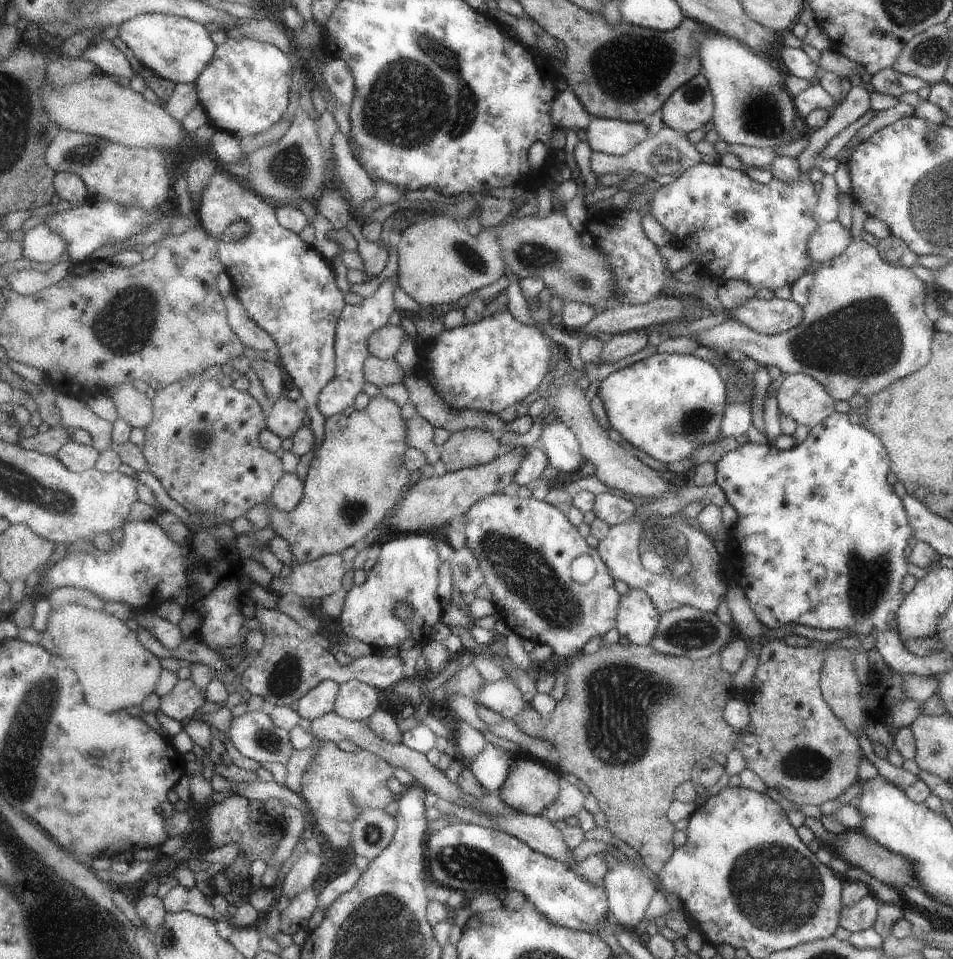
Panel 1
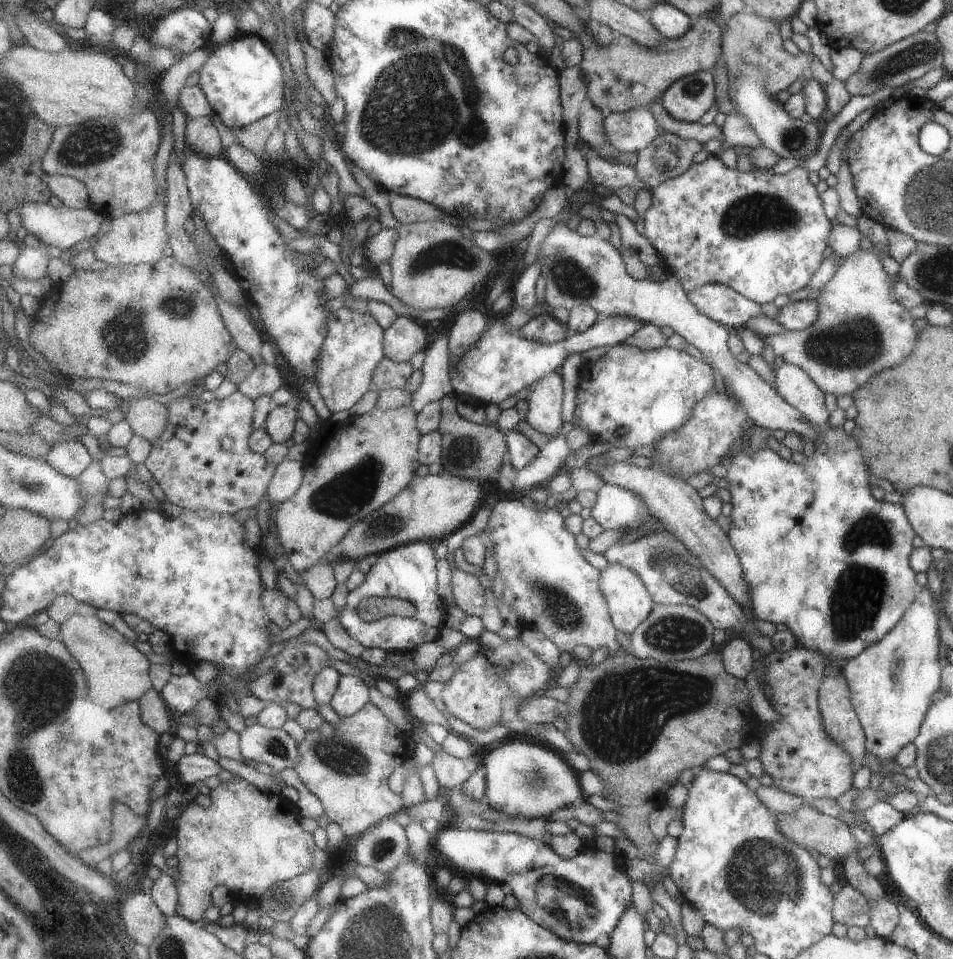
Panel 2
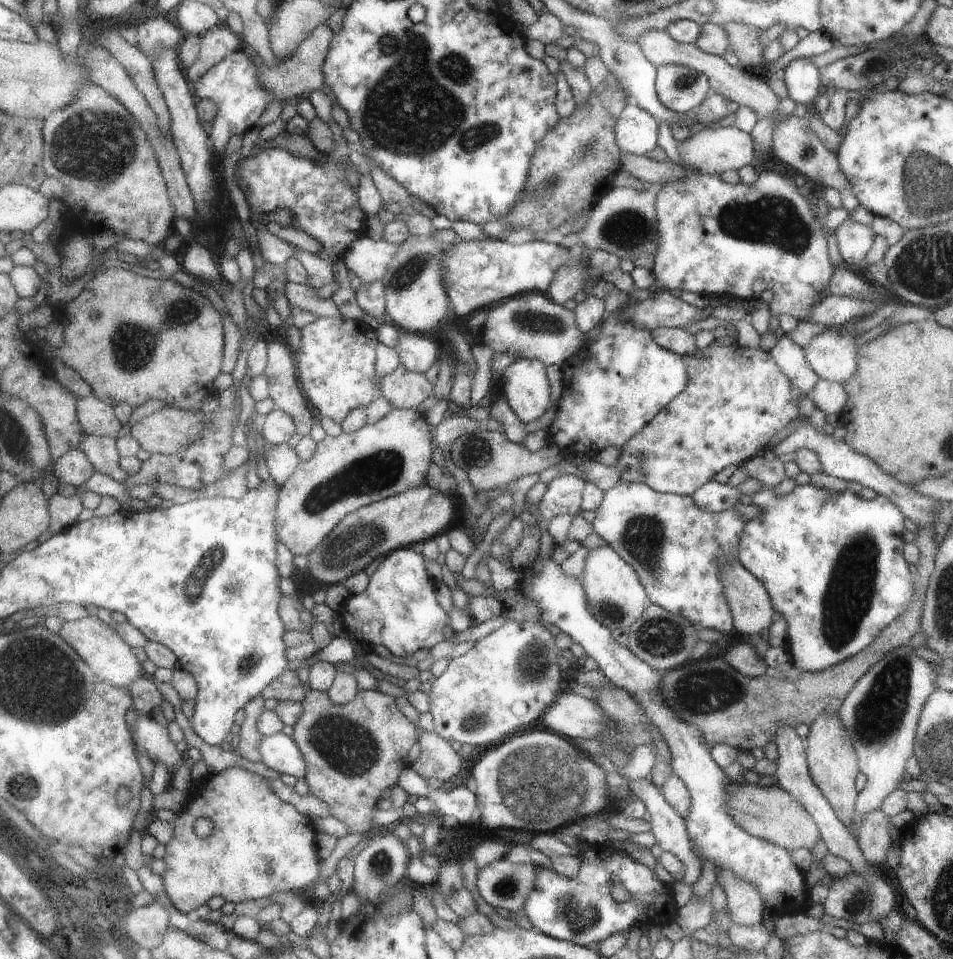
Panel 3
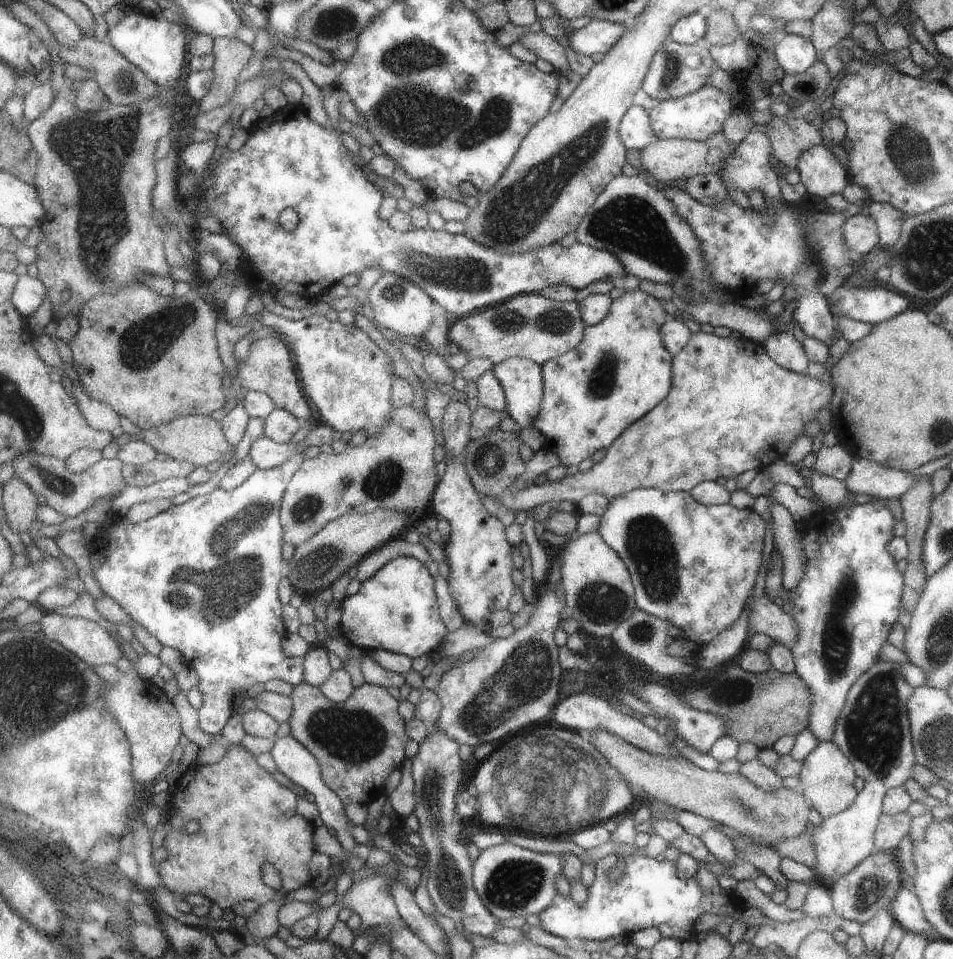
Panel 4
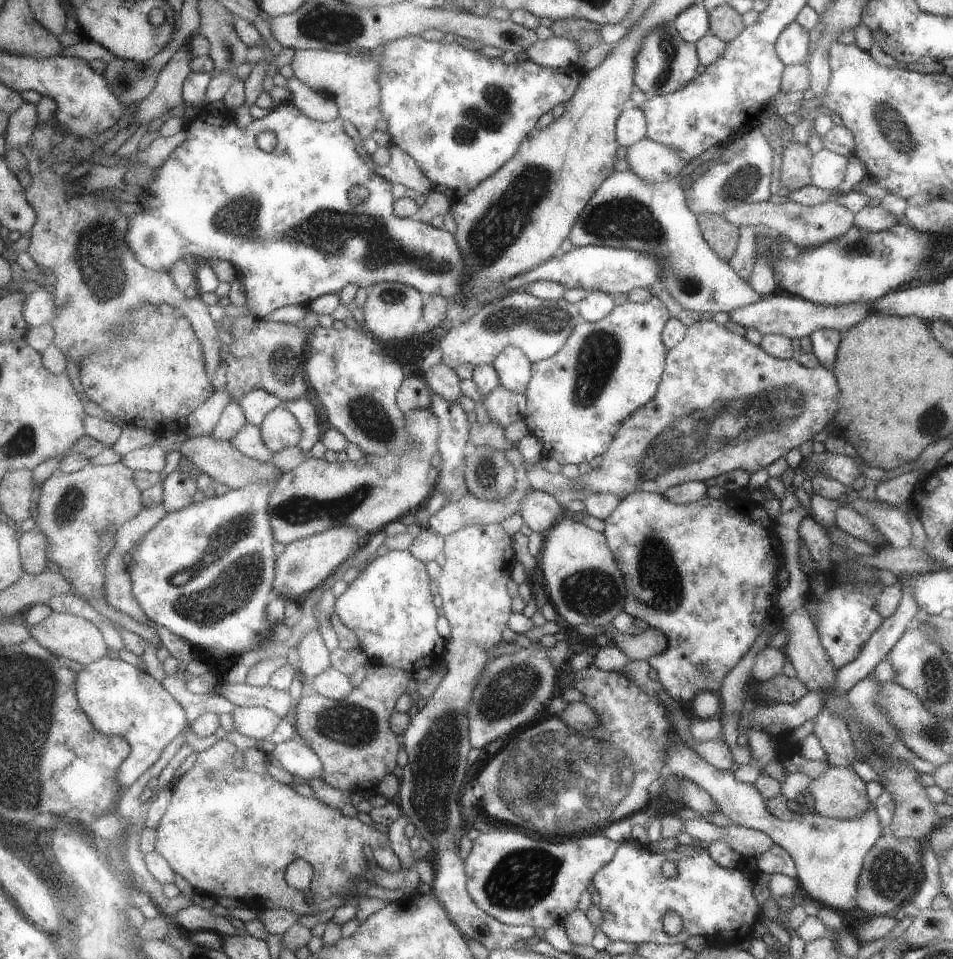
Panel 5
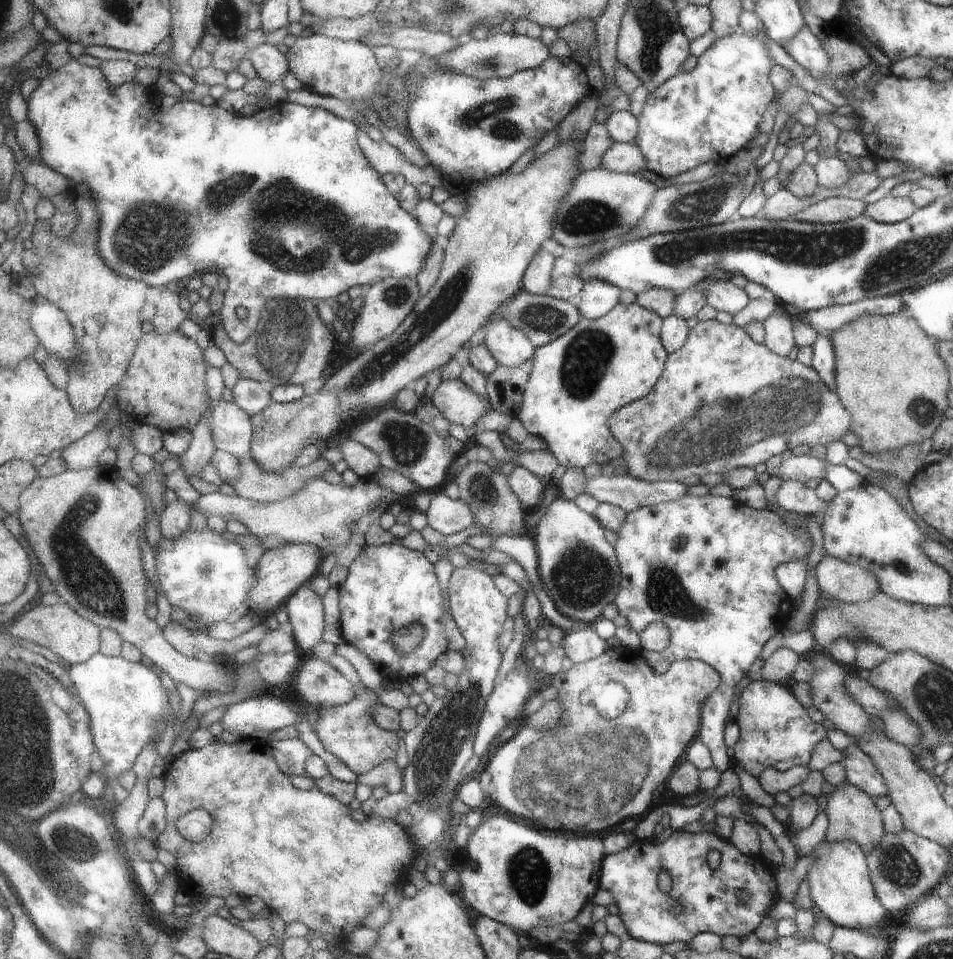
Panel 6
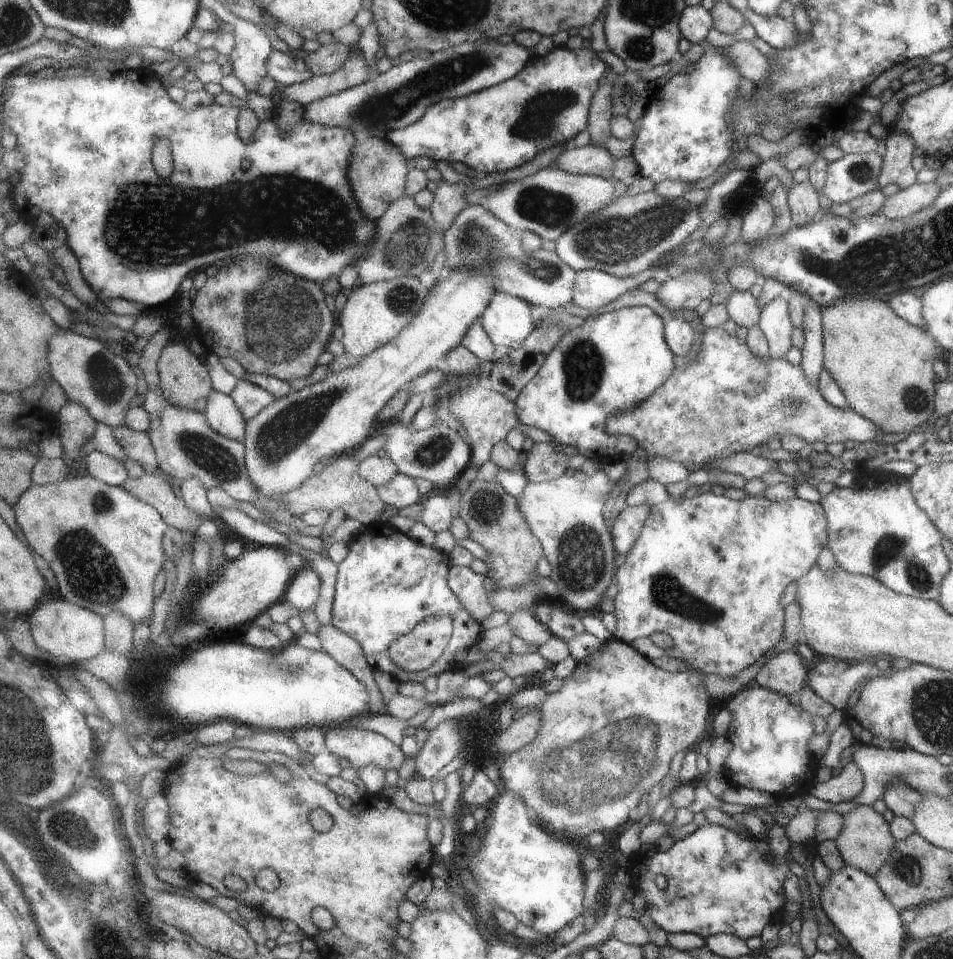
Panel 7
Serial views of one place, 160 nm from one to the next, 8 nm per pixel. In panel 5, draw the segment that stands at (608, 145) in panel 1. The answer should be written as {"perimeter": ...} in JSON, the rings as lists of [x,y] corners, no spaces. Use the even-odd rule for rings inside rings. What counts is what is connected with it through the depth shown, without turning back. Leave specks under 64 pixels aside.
{"perimeter":[[[631,107],[619,115],[616,122],[616,139],[619,145],[629,148],[646,137],[648,124],[643,108]]]}

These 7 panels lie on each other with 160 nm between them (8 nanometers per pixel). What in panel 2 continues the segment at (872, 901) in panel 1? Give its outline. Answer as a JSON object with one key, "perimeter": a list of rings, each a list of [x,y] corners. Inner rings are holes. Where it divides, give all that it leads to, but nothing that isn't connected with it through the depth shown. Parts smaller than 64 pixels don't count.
{"perimeter":[[[842,886],[833,896],[831,916],[834,922],[847,927],[864,927],[868,924],[868,902],[852,886]]]}

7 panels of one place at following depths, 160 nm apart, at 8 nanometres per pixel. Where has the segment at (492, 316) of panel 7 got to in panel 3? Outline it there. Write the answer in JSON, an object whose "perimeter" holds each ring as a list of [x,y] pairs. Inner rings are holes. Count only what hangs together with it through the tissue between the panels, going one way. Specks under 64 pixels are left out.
{"perimeter":[[[539,359],[513,361],[502,374],[500,389],[524,423],[541,418],[551,402],[547,365]]]}

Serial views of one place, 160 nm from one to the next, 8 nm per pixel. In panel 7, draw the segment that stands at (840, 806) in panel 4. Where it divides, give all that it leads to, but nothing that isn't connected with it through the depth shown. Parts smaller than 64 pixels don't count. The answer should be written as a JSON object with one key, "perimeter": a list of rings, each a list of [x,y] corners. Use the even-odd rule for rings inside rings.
{"perimeter":[[[860,805],[850,809],[848,812],[841,814],[843,822],[837,836],[835,836],[835,844],[843,859],[843,863],[853,868],[859,868],[861,872],[873,874],[885,864],[885,860],[891,854],[891,848],[895,844],[895,840],[889,833],[887,822],[883,820],[882,814],[877,814],[871,805]]]}

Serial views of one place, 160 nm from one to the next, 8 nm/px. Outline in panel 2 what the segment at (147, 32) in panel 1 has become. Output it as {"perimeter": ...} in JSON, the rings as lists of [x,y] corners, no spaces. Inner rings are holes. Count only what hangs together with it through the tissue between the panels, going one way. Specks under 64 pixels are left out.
{"perimeter":[[[180,8],[165,13],[154,22],[150,38],[155,44],[171,47],[180,58],[203,49],[212,38],[213,23],[209,22],[199,8]]]}

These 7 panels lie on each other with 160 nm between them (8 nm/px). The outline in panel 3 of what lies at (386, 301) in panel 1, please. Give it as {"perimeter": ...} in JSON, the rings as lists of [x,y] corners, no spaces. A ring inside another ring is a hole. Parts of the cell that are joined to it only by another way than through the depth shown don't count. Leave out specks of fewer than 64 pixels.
{"perimeter":[[[318,317],[312,323],[299,329],[300,345],[296,352],[296,367],[298,380],[308,397],[322,416],[328,416],[341,424],[351,410],[355,408],[368,408],[375,400],[383,396],[381,383],[375,382],[375,364],[377,364],[377,346],[380,345],[378,331],[372,329],[364,320],[338,317]]]}

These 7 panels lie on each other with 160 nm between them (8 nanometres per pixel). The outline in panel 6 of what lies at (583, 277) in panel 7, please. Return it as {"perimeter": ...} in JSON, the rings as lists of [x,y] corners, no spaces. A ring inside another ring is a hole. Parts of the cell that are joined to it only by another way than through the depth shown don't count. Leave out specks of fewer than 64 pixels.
{"perimeter":[[[587,280],[576,305],[587,319],[602,318],[621,303],[621,288],[605,280]]]}

